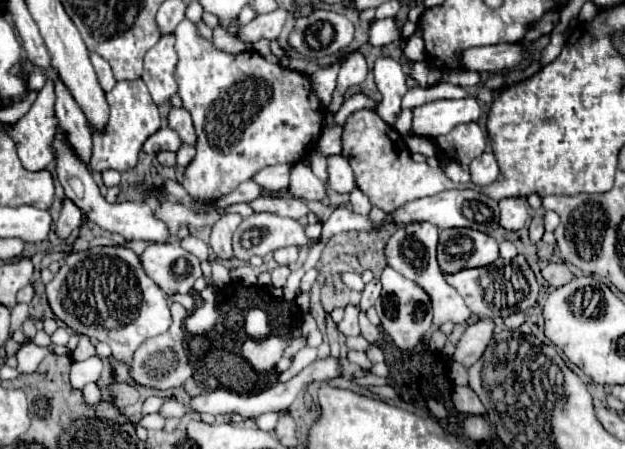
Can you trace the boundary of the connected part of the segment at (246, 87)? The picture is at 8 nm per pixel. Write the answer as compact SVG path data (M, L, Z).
M182 20L176 30L176 84L178 94L184 102L184 108L192 114L194 130L196 130L196 156L184 170L182 186L196 198L216 200L226 196L238 184L250 180L258 170L272 164L294 164L302 162L322 134L322 122L326 108L318 100L312 90L310 78L296 70L280 68L278 64L266 62L258 52L242 52L242 54L224 54L212 46L210 40L200 38L196 34L196 26L190 20Z

